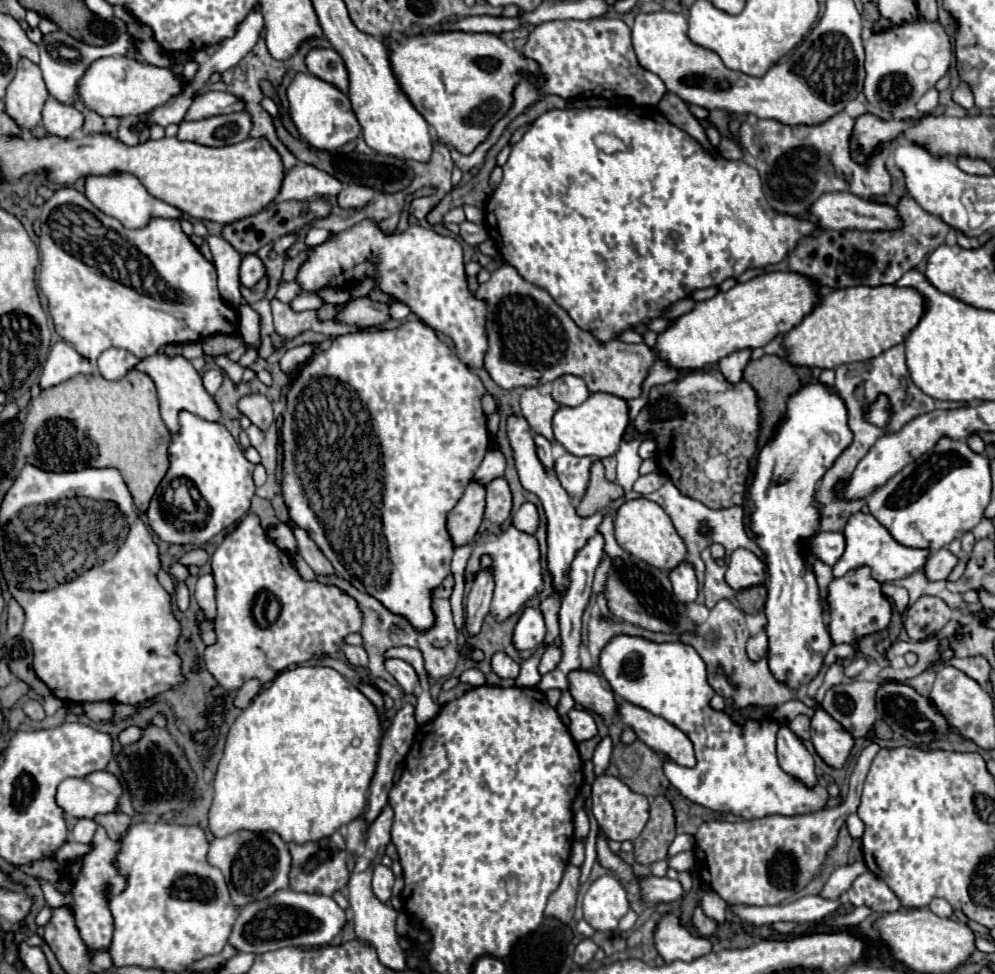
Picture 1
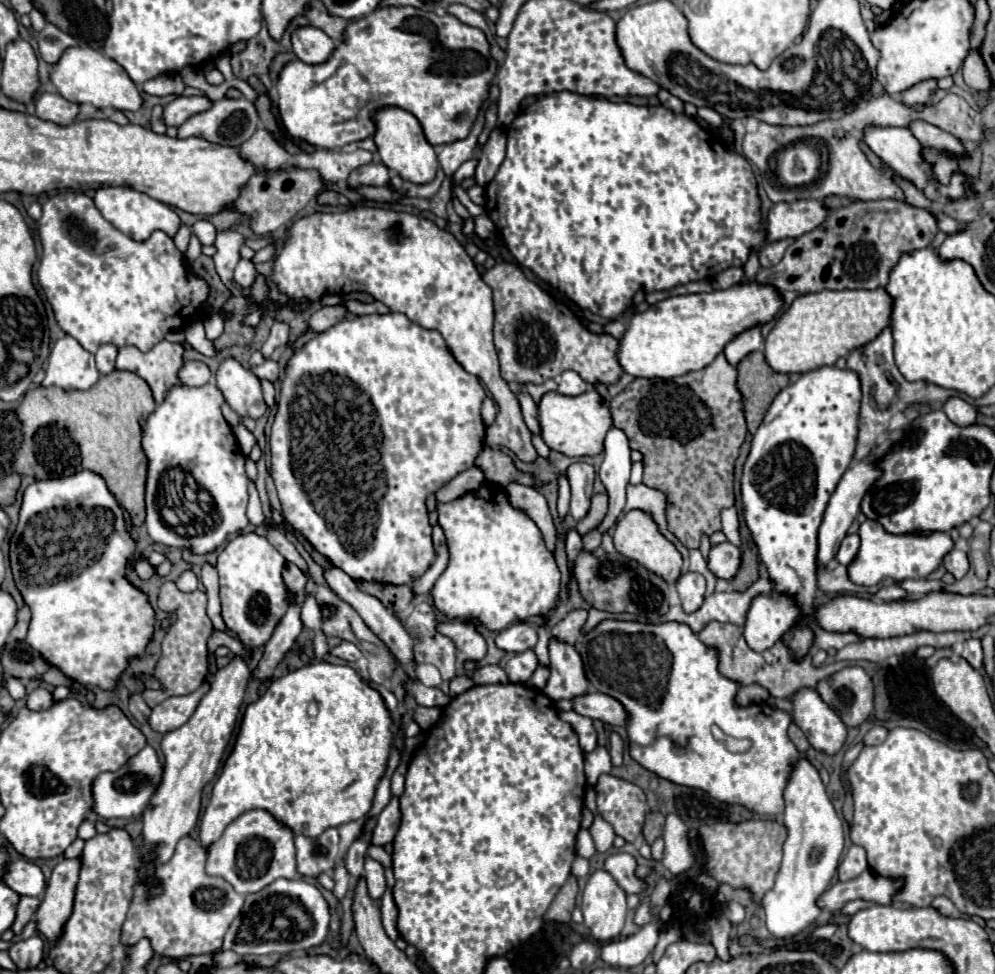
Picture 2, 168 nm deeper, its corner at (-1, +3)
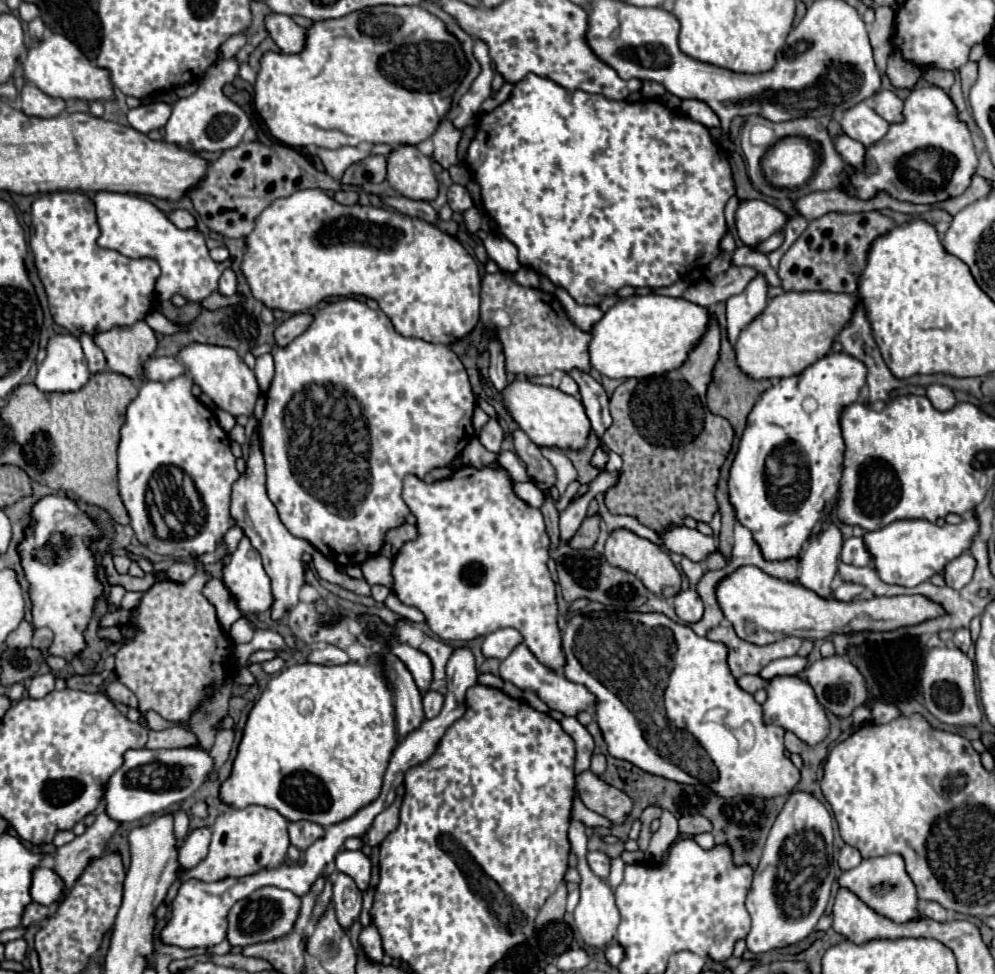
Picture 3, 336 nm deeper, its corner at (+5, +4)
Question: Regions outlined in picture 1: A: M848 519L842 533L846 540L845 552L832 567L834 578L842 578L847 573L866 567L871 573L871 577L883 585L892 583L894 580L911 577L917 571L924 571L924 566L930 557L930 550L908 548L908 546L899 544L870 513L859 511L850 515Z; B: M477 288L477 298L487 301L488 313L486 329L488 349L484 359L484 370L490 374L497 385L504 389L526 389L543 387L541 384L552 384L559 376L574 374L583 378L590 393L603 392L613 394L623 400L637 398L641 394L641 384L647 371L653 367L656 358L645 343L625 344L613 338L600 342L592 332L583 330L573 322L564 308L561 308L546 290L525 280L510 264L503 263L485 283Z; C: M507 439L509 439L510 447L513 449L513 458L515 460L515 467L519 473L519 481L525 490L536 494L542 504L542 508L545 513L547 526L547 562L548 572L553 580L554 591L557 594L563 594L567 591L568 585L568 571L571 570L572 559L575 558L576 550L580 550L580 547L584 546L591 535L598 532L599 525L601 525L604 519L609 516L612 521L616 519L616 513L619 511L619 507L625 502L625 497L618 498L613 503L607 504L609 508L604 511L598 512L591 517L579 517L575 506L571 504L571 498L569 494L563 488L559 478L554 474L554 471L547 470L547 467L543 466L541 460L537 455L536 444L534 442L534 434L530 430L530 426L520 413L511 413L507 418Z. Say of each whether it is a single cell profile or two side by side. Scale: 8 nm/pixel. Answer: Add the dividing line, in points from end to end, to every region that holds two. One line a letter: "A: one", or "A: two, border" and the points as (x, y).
A: one
B: one
C: one

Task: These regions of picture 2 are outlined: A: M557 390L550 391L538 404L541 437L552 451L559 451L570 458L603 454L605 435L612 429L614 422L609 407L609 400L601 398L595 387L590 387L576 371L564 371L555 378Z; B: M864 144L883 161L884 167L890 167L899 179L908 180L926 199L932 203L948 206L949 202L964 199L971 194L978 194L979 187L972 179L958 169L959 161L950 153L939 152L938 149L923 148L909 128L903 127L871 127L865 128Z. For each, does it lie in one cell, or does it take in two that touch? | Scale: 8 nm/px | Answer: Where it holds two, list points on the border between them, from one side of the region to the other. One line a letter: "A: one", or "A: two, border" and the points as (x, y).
A: two, border (589, 386), (584, 392), (575, 396), (567, 396), (556, 392)
B: two, border (922, 147), (921, 156), (932, 167), (933, 176), (939, 182), (948, 182), (957, 167)

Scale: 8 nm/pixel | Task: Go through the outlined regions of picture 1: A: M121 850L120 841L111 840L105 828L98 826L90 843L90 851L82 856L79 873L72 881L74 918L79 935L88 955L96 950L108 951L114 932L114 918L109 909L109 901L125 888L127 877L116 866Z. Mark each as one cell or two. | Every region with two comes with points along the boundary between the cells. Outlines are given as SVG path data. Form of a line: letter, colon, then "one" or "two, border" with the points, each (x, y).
A: one

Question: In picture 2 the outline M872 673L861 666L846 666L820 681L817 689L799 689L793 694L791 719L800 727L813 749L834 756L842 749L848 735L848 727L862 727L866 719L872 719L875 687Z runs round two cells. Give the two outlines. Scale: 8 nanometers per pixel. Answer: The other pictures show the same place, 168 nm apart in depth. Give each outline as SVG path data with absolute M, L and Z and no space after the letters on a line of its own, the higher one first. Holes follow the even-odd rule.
M846 666L818 683L820 697L847 728L860 728L868 717L872 719L875 687L871 676L861 666Z
M799 689L791 700L791 719L800 727L813 749L834 756L848 735L846 724L820 697L817 689Z

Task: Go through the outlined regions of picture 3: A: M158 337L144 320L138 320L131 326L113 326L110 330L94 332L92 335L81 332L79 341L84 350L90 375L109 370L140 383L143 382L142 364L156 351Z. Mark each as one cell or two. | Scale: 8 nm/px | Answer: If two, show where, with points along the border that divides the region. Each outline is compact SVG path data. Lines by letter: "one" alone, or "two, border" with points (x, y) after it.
A: two, border (91, 335), (91, 339), (103, 353), (108, 369)

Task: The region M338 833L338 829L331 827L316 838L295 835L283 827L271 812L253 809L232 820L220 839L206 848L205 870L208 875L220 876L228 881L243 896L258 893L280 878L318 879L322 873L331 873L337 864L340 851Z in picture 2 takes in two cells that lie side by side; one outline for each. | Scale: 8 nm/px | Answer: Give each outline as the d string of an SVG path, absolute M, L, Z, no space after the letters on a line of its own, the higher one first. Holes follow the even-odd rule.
M262 809L246 811L225 827L220 839L206 848L206 873L225 879L243 896L258 893L280 878L297 879L294 838L295 833L283 827L271 812Z
M331 827L322 835L310 838L295 835L296 862L299 877L318 879L322 873L331 873L336 866L340 851L338 829Z

